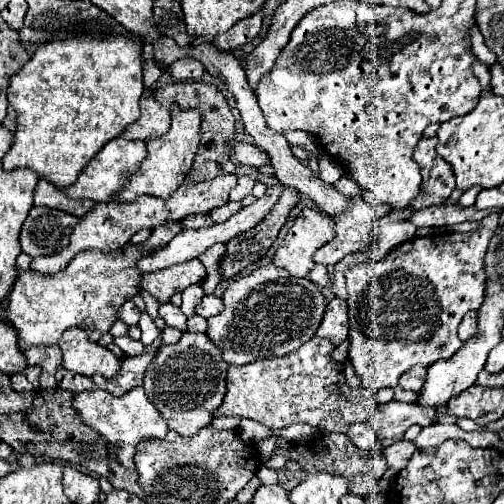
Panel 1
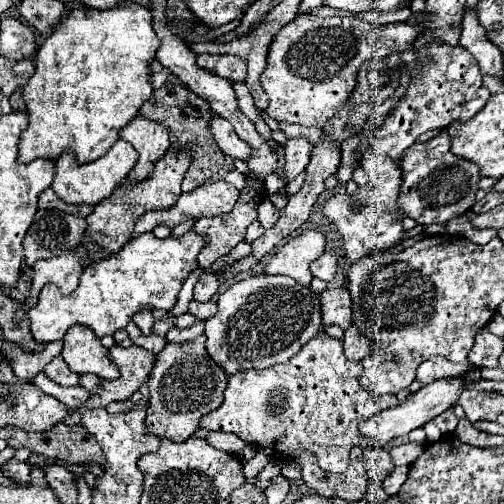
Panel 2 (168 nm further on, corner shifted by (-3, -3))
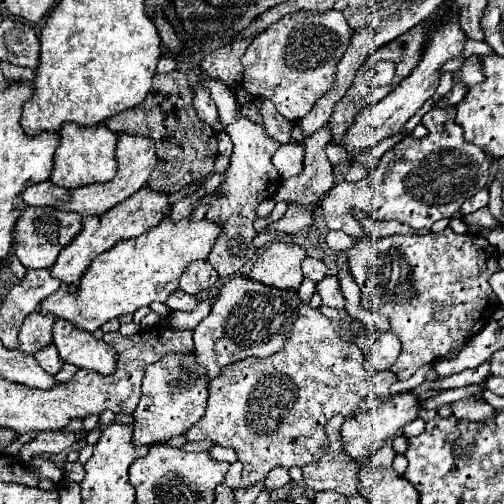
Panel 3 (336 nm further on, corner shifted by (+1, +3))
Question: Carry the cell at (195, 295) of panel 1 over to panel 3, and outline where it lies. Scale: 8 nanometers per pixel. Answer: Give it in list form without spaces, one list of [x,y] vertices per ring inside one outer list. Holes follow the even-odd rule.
[[[196,260],[182,274],[180,290],[188,292],[188,294],[198,294],[198,292],[214,286],[216,280],[218,280],[218,274],[214,272],[214,268],[204,260]]]

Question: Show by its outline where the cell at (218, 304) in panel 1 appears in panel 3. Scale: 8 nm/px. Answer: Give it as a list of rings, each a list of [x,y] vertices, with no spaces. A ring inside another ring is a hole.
[[[180,288],[170,296],[170,300],[166,300],[166,306],[170,306],[172,310],[194,310],[198,306],[198,298],[192,294],[182,292]]]

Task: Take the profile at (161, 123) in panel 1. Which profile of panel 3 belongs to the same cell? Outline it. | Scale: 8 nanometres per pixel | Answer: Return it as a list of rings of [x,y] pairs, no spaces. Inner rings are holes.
[[[120,134],[118,136],[118,148],[116,148],[116,160],[118,160],[118,172],[112,180],[104,182],[104,184],[92,184],[92,186],[82,186],[72,190],[72,202],[66,204],[56,204],[62,210],[72,210],[82,216],[88,214],[102,214],[106,210],[110,210],[114,204],[120,204],[124,198],[132,196],[134,192],[138,192],[146,182],[148,176],[156,164],[156,142],[148,136],[132,136],[132,134]]]

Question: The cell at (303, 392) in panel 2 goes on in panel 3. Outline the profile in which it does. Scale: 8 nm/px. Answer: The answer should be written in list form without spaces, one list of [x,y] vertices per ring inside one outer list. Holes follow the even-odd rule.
[[[308,304],[298,310],[298,320],[282,352],[262,360],[246,358],[226,366],[210,382],[206,414],[186,432],[190,442],[210,438],[218,446],[234,448],[238,460],[244,464],[242,486],[262,482],[276,466],[302,468],[320,460],[326,450],[326,422],[336,414],[354,416],[362,400],[374,392],[388,396],[386,388],[398,382],[390,370],[366,370],[362,350],[352,342],[340,340],[338,324],[332,324],[320,310]],[[292,386],[296,388],[294,394]]]

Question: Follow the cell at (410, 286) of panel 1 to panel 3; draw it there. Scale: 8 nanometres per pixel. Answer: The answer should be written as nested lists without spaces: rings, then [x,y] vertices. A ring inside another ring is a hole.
[[[446,228],[440,234],[426,232],[422,236],[388,236],[388,238],[362,238],[348,250],[350,272],[360,286],[360,306],[370,312],[380,312],[390,318],[390,330],[400,338],[402,352],[392,366],[398,380],[408,380],[418,368],[430,364],[434,358],[448,356],[462,350],[490,320],[498,298],[494,296],[488,280],[500,270],[500,252],[488,244],[482,234],[456,234]]]

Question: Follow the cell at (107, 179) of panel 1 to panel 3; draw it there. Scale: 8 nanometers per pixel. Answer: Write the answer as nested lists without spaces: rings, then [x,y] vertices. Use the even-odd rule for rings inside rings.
[[[64,124],[60,130],[60,146],[54,156],[54,170],[50,182],[66,190],[76,190],[88,184],[102,184],[116,176],[116,134],[110,132],[104,124],[94,128],[78,128],[76,124]]]

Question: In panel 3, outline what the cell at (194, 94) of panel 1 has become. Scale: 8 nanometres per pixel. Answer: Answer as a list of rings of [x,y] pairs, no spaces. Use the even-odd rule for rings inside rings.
[[[178,70],[170,74],[156,74],[146,100],[140,106],[124,110],[104,122],[116,134],[130,132],[130,134],[150,136],[156,140],[158,164],[154,172],[150,174],[150,180],[148,180],[150,188],[176,192],[176,190],[182,190],[186,184],[192,184],[198,178],[208,176],[210,170],[214,168],[214,160],[218,154],[216,132],[210,126],[202,124],[202,120],[198,120],[192,106],[192,96],[194,92],[188,84],[186,74]]]

